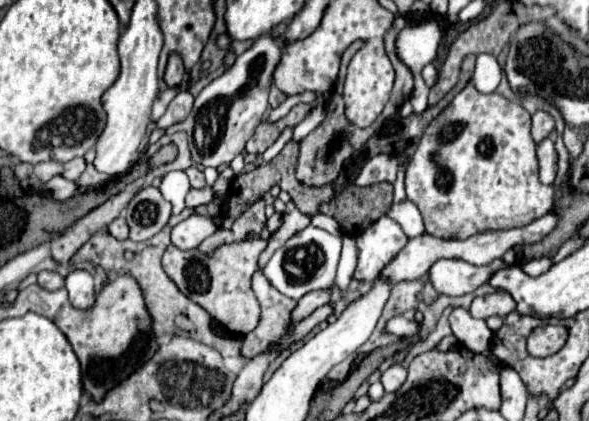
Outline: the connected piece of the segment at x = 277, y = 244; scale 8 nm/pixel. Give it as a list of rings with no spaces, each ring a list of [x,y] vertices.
[[[287,204],[285,212],[283,212],[283,224],[281,224],[281,228],[277,232],[271,234],[271,238],[267,242],[267,248],[263,250],[263,254],[259,258],[259,268],[265,268],[269,258],[273,256],[273,252],[277,248],[281,248],[293,234],[297,234],[299,230],[303,230],[307,226],[309,226],[309,218],[303,212],[299,212],[295,204]]]

